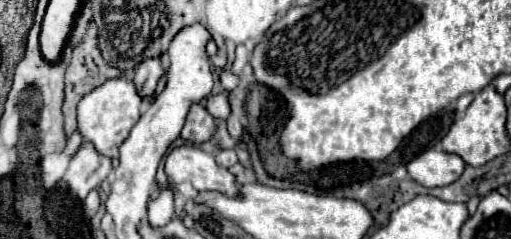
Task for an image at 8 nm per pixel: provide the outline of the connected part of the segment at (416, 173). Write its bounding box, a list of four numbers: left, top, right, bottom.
[407,149,465,187]

